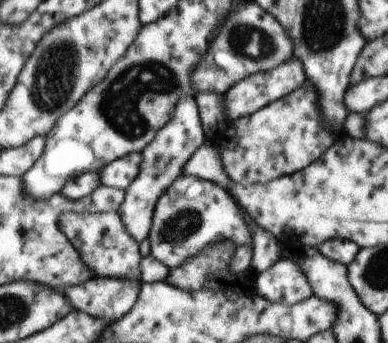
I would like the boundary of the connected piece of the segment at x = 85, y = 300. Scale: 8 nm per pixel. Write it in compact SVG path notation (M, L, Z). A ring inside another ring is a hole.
M93 278L75 287L62 287L63 295L77 311L111 323L127 315L137 301L142 283L131 279Z

